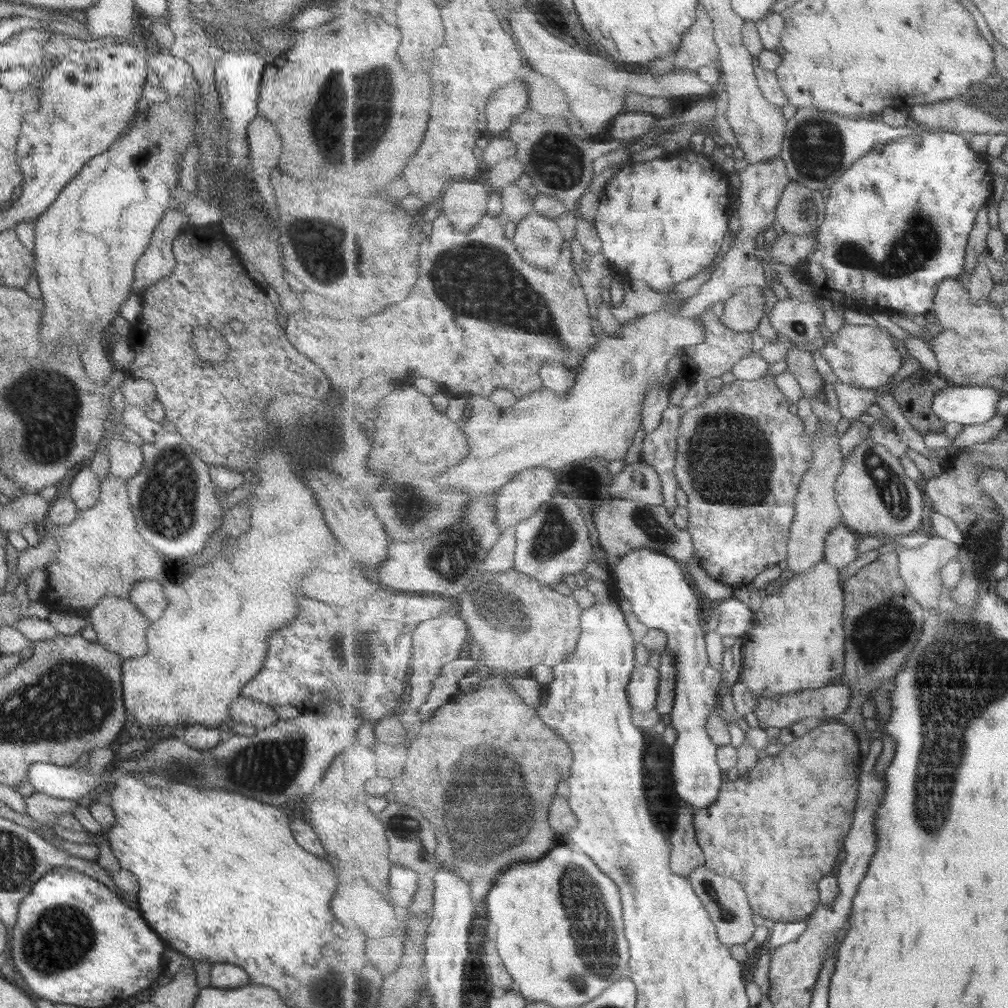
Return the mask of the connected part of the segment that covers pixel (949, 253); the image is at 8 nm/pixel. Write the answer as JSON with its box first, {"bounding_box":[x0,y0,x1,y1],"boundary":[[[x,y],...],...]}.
{"bounding_box":[803,131,994,316],"boundary":[[[924,131],[922,134],[904,136],[891,144],[885,144],[882,151],[875,149],[869,151],[863,158],[853,164],[851,169],[845,172],[839,182],[830,187],[830,196],[826,199],[826,220],[816,230],[818,240],[816,250],[806,257],[806,271],[803,276],[807,283],[823,290],[825,300],[829,299],[845,304],[847,307],[857,306],[860,308],[888,307],[905,316],[925,315],[931,312],[935,304],[935,297],[942,282],[956,278],[966,269],[967,248],[970,242],[970,234],[974,229],[979,211],[991,202],[991,183],[994,182],[994,174],[989,170],[989,164],[982,154],[975,152],[963,134],[945,131]]]}

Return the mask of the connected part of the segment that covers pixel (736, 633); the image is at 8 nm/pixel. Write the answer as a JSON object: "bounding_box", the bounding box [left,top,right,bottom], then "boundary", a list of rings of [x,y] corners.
{"bounding_box":[714,597,755,639],"boundary":[[[735,597],[716,602],[714,606],[719,610],[717,632],[720,636],[745,639],[755,622],[751,607]]]}

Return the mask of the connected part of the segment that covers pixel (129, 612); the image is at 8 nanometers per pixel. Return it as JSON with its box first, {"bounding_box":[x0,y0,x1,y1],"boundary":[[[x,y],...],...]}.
{"bounding_box":[85,595,150,660],"boundary":[[[105,595],[85,614],[91,628],[96,632],[96,644],[113,652],[122,660],[126,658],[141,657],[147,653],[145,633],[150,620],[140,613],[140,610],[129,600],[118,596]]]}

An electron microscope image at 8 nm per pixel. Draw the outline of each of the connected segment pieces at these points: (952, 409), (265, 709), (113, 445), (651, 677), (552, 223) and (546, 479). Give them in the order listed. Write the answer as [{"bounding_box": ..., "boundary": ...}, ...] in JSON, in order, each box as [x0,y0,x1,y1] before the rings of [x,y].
[{"bounding_box":[932,384,1003,424],"boundary":[[[951,384],[936,392],[932,411],[946,423],[983,424],[999,414],[997,402],[1003,395],[993,387]]]},{"bounding_box":[228,696,280,731],"boundary":[[[238,696],[229,705],[228,716],[233,718],[235,722],[243,722],[243,724],[249,722],[258,731],[275,724],[280,719],[271,707],[265,706],[255,699],[243,698],[242,696]]]},{"bounding_box":[108,427,143,480],"boundary":[[[124,427],[113,429],[108,448],[108,472],[121,480],[133,478],[141,470],[143,457],[141,450],[123,439]]]},{"bounding_box":[627,665,660,712],"boundary":[[[650,665],[637,667],[631,684],[627,686],[630,704],[635,705],[641,712],[656,708],[658,699],[658,686],[660,683],[660,670]]]},{"bounding_box":[513,211,566,270],"boundary":[[[533,211],[517,223],[513,241],[527,262],[539,268],[554,270],[566,240],[556,219],[546,218]]]},{"bounding_box":[497,466,557,533],"boundary":[[[546,466],[521,471],[497,494],[499,529],[505,533],[509,527],[517,527],[519,522],[531,519],[543,503],[554,497],[557,484],[553,470]]]}]

